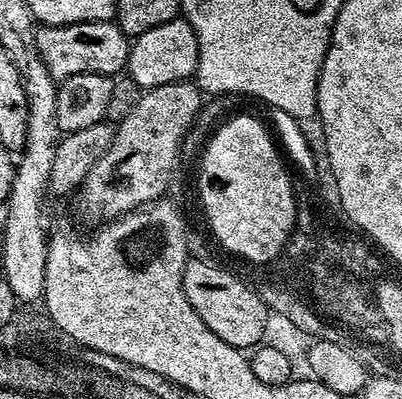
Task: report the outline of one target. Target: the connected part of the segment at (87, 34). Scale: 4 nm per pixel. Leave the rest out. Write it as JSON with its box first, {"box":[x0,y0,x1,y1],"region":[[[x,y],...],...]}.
{"box":[34,20,131,82],"region":[[[89,20],[79,24],[48,24],[35,27],[34,30],[34,49],[39,52],[48,74],[58,82],[76,74],[89,72],[113,77],[125,69],[130,46],[131,41],[118,29],[117,23],[108,20]]]}

